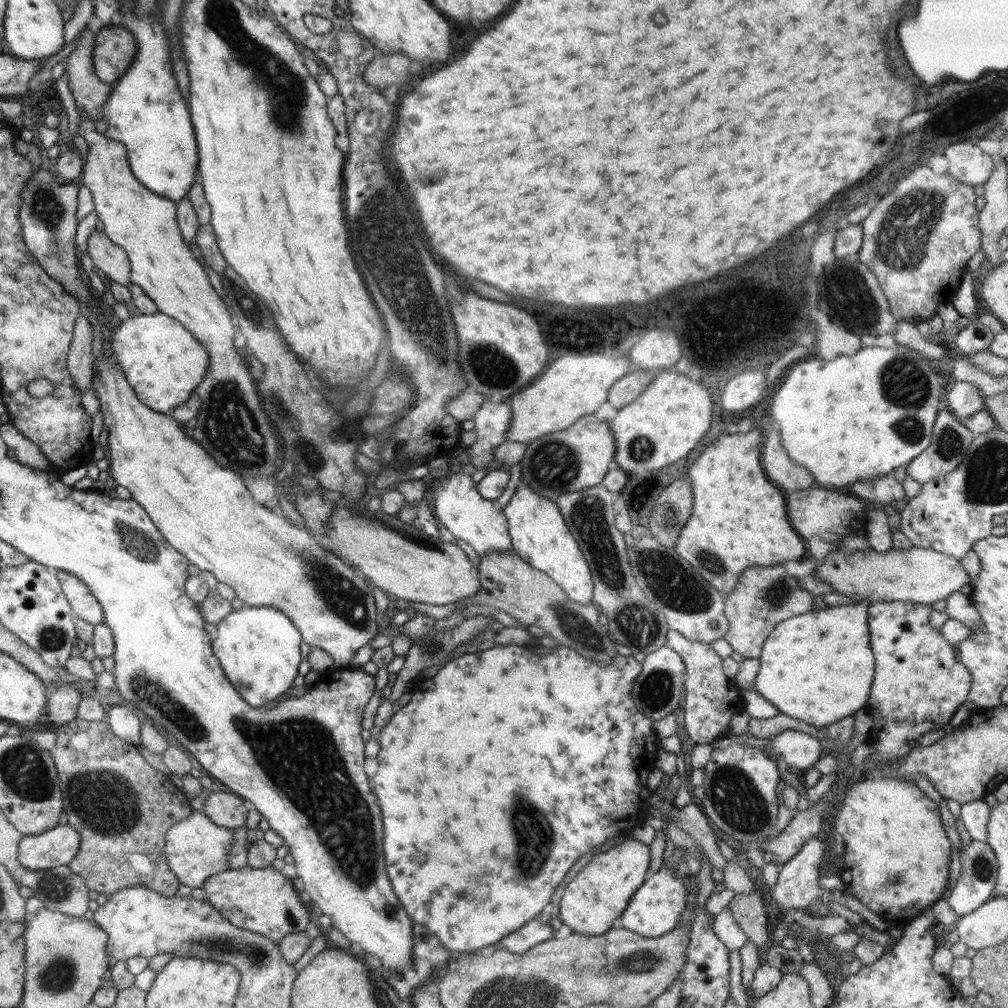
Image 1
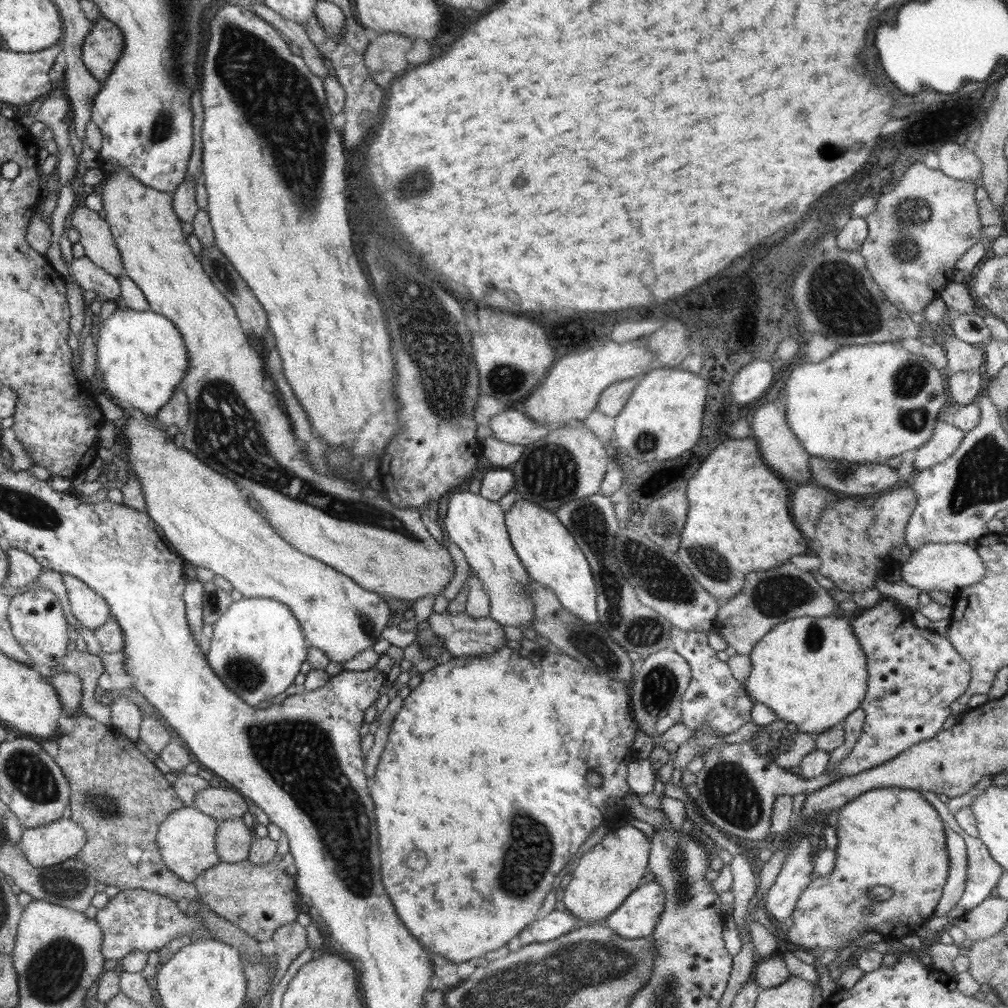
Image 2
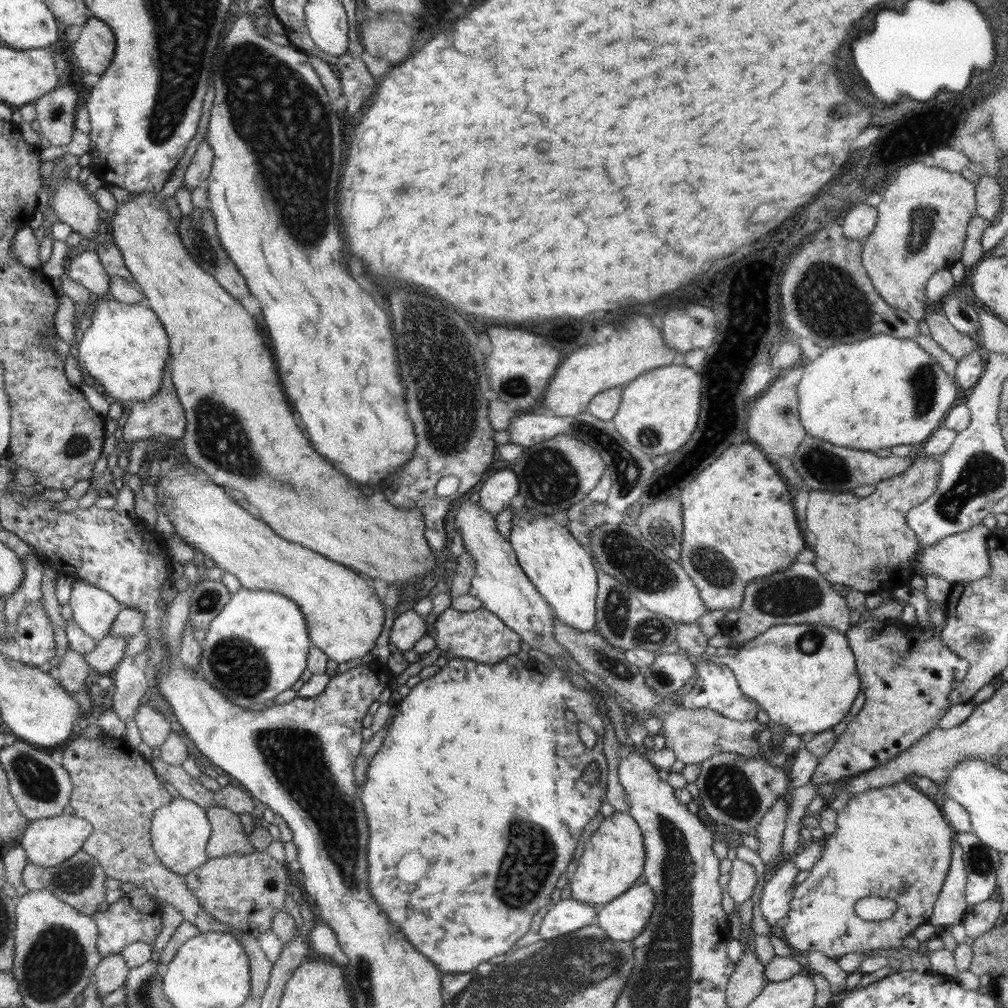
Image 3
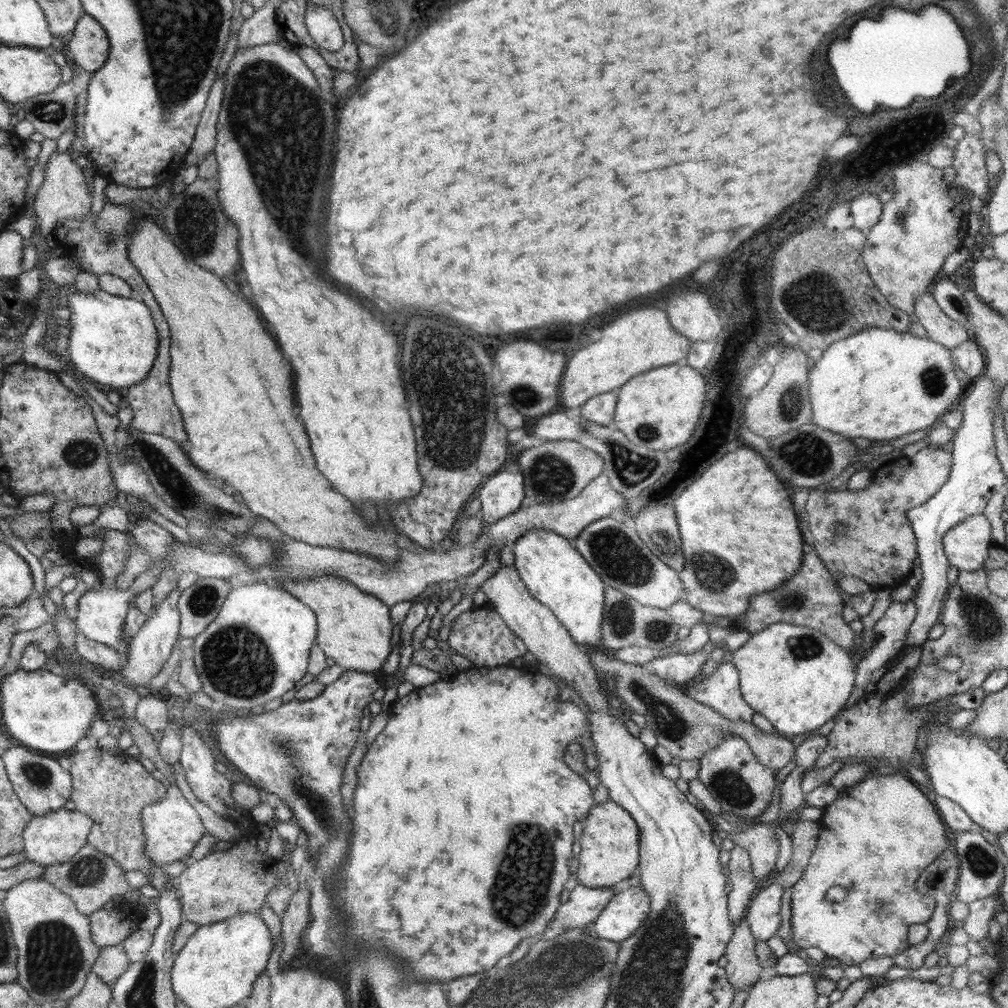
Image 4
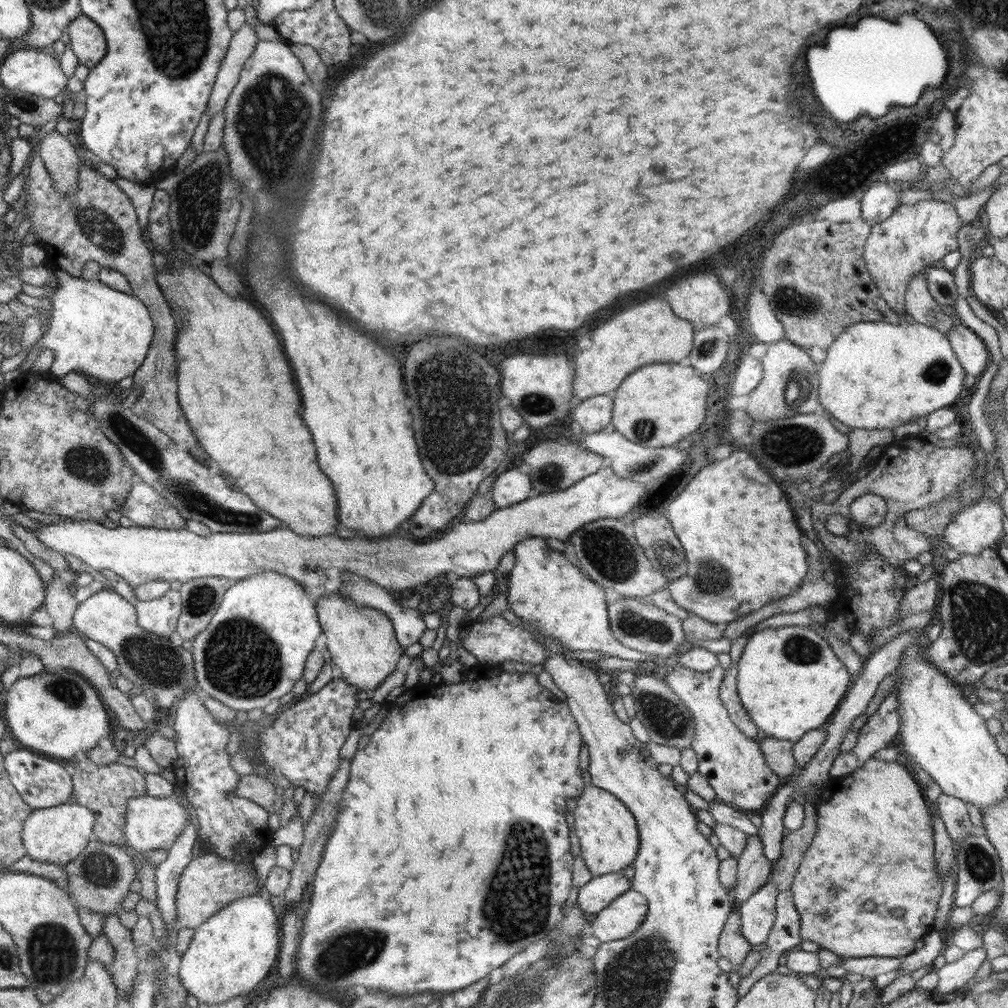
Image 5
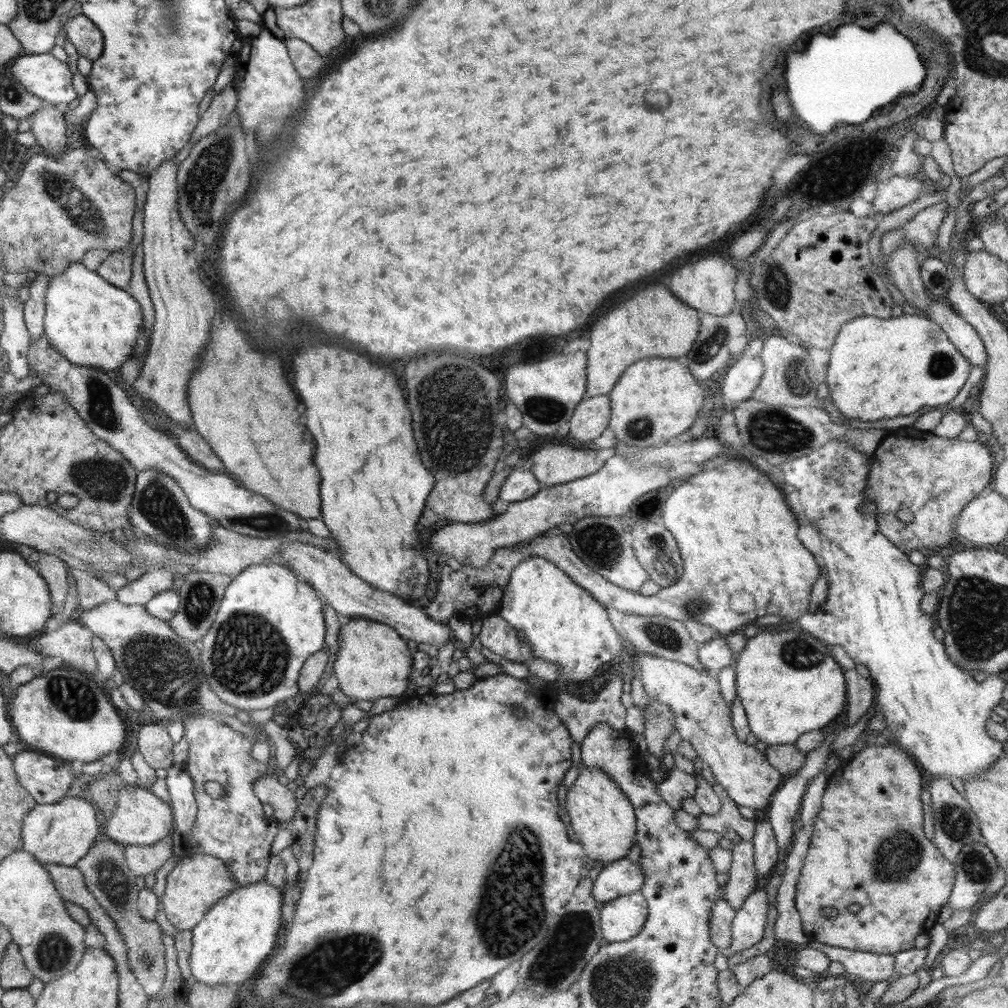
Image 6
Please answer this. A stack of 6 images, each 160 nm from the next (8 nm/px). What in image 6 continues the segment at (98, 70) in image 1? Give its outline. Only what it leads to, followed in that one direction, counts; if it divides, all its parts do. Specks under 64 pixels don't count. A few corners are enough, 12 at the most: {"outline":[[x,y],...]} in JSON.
{"outline":[[83,14],[67,17],[63,33],[79,54],[98,59],[103,34]]}

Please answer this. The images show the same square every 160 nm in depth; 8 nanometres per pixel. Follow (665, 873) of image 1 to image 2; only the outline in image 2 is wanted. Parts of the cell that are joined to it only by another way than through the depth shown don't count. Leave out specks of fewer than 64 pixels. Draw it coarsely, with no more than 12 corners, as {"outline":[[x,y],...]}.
{"outline":[[641,883],[605,926],[627,939],[653,934],[664,910],[658,883]]}

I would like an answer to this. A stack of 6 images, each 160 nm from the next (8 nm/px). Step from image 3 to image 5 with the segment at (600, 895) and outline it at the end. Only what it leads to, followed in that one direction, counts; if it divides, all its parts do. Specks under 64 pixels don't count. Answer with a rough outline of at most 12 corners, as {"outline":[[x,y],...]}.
{"outline":[[584,786],[572,814],[593,876],[636,859],[637,820],[616,796]]}

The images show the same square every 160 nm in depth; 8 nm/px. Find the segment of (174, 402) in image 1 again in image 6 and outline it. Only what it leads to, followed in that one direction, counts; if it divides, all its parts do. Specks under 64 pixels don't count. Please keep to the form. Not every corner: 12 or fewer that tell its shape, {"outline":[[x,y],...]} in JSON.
{"outline":[[81,263],[51,278],[44,330],[66,360],[114,376],[142,308]]}

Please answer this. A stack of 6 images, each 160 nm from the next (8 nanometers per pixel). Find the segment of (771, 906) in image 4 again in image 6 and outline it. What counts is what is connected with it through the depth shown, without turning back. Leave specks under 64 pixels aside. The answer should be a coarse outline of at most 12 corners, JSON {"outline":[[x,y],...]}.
{"outline":[[762,886],[735,912],[726,953],[763,939],[770,908]]}

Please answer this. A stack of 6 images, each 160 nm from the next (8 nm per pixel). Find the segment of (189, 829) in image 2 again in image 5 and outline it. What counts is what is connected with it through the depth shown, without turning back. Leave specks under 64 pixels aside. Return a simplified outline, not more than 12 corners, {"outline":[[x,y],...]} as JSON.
{"outline":[[173,796],[126,804],[129,851],[168,850],[187,825]]}

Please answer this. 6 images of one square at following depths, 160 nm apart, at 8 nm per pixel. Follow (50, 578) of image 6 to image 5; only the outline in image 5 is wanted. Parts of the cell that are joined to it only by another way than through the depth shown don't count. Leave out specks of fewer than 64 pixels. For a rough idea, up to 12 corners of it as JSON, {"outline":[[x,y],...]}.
{"outline":[[54,574],[42,606],[56,633],[74,629],[78,603],[68,585]]}

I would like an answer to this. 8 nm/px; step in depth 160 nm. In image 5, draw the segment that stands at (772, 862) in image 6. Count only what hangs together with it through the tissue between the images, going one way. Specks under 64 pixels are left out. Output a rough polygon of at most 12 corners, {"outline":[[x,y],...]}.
{"outline":[[782,783],[760,812],[766,860],[781,855],[787,833],[782,818],[793,801]]}

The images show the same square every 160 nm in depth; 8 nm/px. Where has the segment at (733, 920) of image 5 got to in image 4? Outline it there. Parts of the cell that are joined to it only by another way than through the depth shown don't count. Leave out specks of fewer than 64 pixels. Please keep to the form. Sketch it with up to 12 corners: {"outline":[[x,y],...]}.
{"outline":[[743,918],[725,950],[735,993],[754,986],[762,966]]}

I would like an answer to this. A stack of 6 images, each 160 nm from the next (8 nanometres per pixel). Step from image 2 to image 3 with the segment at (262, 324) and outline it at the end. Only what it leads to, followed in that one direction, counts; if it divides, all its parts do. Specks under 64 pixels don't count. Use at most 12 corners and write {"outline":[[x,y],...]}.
{"outline":[[209,208],[176,226],[192,260],[228,294],[248,296],[246,280],[222,247]]}

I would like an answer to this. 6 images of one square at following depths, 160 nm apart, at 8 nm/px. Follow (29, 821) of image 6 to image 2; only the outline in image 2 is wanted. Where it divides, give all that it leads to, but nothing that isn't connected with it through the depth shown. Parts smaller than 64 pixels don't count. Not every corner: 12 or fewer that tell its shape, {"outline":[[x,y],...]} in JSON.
{"outline":[[60,817],[23,828],[18,845],[40,869],[74,858],[86,841]]}

